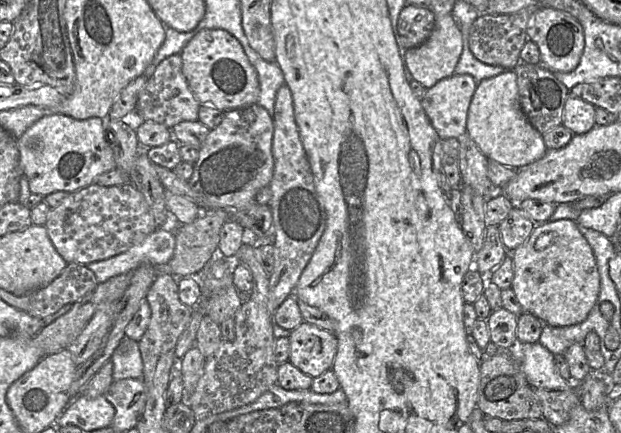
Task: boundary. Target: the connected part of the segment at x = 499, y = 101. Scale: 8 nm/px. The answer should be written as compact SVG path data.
M505 71L478 82L468 110L466 133L488 160L514 169L539 160L548 150L542 135L531 125L521 109L514 71Z

